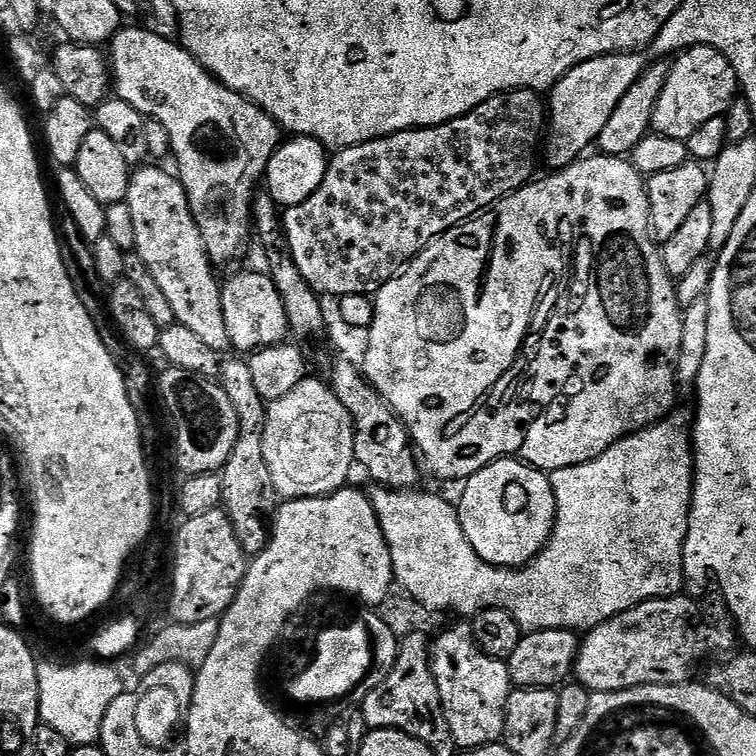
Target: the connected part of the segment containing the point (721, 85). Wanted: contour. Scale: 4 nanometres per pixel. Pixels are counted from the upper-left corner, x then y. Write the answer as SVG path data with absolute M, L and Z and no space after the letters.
M699 44L697 48L688 48L671 61L666 86L662 86L662 94L658 94L658 106L654 106L651 131L657 136L678 138L687 142L690 134L694 134L694 130L698 130L698 126L710 122L710 118L727 116L730 106L737 98L738 81L736 72L730 66L727 58L719 50L710 46Z

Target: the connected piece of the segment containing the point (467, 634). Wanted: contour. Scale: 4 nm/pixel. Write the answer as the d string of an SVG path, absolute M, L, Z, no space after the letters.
M471 627L452 628L432 644L432 673L438 682L442 710L454 734L457 749L481 748L495 744L503 737L506 702L513 682L505 661L487 656L476 644Z

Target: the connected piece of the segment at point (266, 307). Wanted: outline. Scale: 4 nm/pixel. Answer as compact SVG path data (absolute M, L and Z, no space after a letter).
M240 272L227 281L223 281L222 314L226 314L226 334L230 334L230 345L237 348L237 353L251 354L262 348L273 348L276 344L285 343L289 339L288 323L286 322L286 306L282 306L282 297L278 294L278 286L274 286L271 275L260 272Z

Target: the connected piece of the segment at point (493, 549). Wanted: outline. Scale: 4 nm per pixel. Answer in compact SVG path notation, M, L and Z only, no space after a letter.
M505 458L469 476L466 487L472 491L470 539L481 558L495 568L522 568L540 555L556 524L556 499L549 473L531 468L519 458Z

